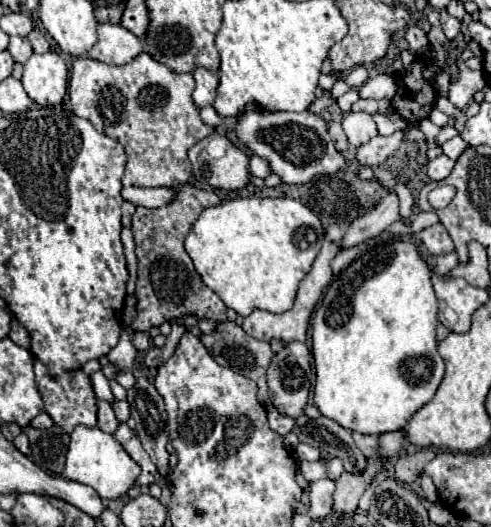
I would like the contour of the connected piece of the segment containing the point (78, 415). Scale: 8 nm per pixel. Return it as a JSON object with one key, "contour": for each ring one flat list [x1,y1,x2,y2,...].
{"contour":[[34,360,34,374,36,374,36,388,44,400,44,412,60,426,64,432,72,432,74,426,96,426,96,394,92,390,92,380,82,370,66,372,58,378,50,378,48,368,40,360]]}

